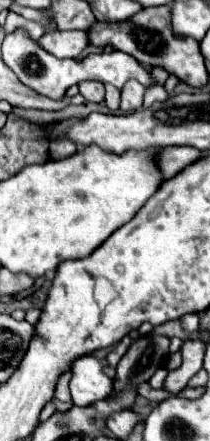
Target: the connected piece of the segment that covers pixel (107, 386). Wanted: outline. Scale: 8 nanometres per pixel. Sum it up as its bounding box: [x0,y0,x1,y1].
[70,355,114,407]

